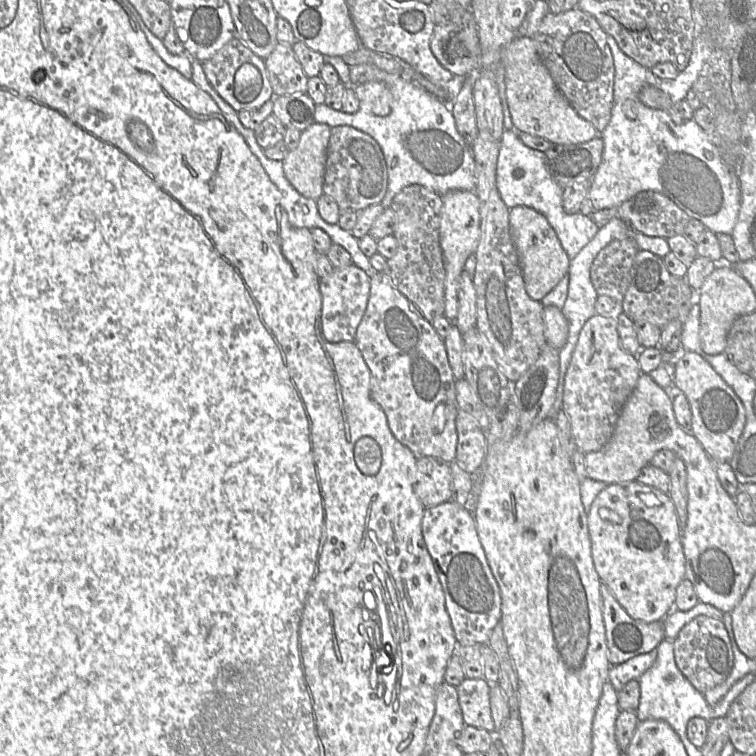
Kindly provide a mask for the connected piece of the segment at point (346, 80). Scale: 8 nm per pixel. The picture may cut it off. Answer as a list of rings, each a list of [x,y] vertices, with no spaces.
[[[324,56],[324,59],[337,70],[340,82],[346,88],[352,88],[350,82],[362,84],[358,82],[358,78],[364,73],[366,81],[382,82],[392,94],[391,111],[387,116],[377,116],[361,108],[355,113],[345,113],[332,109],[325,103],[316,104],[314,112],[314,121],[317,123],[327,124],[331,128],[352,126],[367,133],[379,144],[388,172],[387,191],[380,202],[383,208],[389,208],[395,195],[412,184],[424,186],[440,196],[453,190],[475,192],[474,157],[471,148],[458,132],[451,108],[445,101],[373,64],[349,66],[340,56]]]

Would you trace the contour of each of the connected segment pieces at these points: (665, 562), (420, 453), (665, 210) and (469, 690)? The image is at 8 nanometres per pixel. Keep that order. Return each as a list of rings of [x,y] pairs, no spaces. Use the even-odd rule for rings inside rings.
[[[635,481],[609,484],[587,513],[595,571],[634,620],[660,621],[672,611],[676,588],[685,578],[685,558],[675,506],[668,494]]]
[[[370,273],[368,304],[354,342],[370,370],[371,397],[386,414],[388,426],[395,438],[408,447],[417,459],[431,456],[446,463],[455,461],[459,407],[455,392],[456,379],[448,361],[444,340],[384,273]]]
[[[651,190],[636,194],[618,207],[596,210],[589,217],[599,228],[603,227],[611,219],[619,218],[633,230],[650,237],[662,237],[664,239],[684,235],[686,225],[691,219],[671,199]]]
[[[465,678],[456,689],[465,725],[493,733],[488,682],[484,678]]]

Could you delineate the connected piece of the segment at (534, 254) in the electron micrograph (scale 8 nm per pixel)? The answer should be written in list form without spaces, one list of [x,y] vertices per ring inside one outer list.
[[[515,206],[509,211],[510,234],[522,269],[529,297],[541,301],[568,273],[570,259],[547,219],[527,206]]]

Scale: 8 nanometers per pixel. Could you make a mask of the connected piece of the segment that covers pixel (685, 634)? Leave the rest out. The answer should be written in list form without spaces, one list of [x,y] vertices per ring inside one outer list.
[[[705,615],[696,616],[682,627],[673,641],[673,646],[677,667],[702,694],[724,682],[732,671],[734,665],[732,646],[721,620]]]

